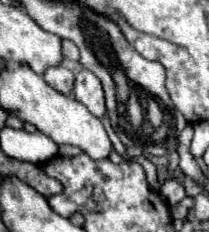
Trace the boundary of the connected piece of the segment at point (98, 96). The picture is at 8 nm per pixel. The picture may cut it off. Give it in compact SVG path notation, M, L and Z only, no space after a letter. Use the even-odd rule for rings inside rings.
M82 69L82 71L76 73L74 97L76 97L76 101L80 101L82 105L86 105L92 115L102 117L102 115L106 113L104 91L102 91L102 87L100 87L100 81L98 81L96 75L92 75L88 69Z

